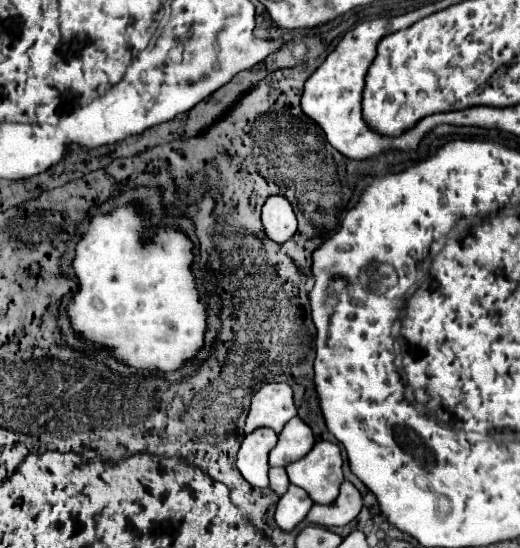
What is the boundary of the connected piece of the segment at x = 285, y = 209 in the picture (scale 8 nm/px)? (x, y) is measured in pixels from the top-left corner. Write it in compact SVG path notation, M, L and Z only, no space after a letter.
M270 196L262 208L266 236L278 244L288 242L296 232L296 216L284 196Z

